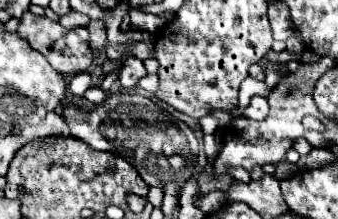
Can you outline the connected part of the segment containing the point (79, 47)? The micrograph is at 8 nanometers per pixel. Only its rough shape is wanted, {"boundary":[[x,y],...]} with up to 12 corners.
{"boundary":[[49,19],[31,45],[65,77],[93,63],[89,43]]}

